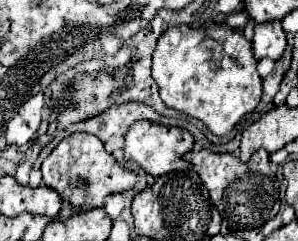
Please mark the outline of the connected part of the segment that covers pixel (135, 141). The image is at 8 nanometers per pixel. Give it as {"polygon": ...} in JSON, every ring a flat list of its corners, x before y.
{"polygon":[[135,122,131,130,125,134,125,160,139,164,151,176,163,176,169,172,187,170,189,162,185,162,185,154,193,148,193,136,183,128,165,128,155,122]]}

